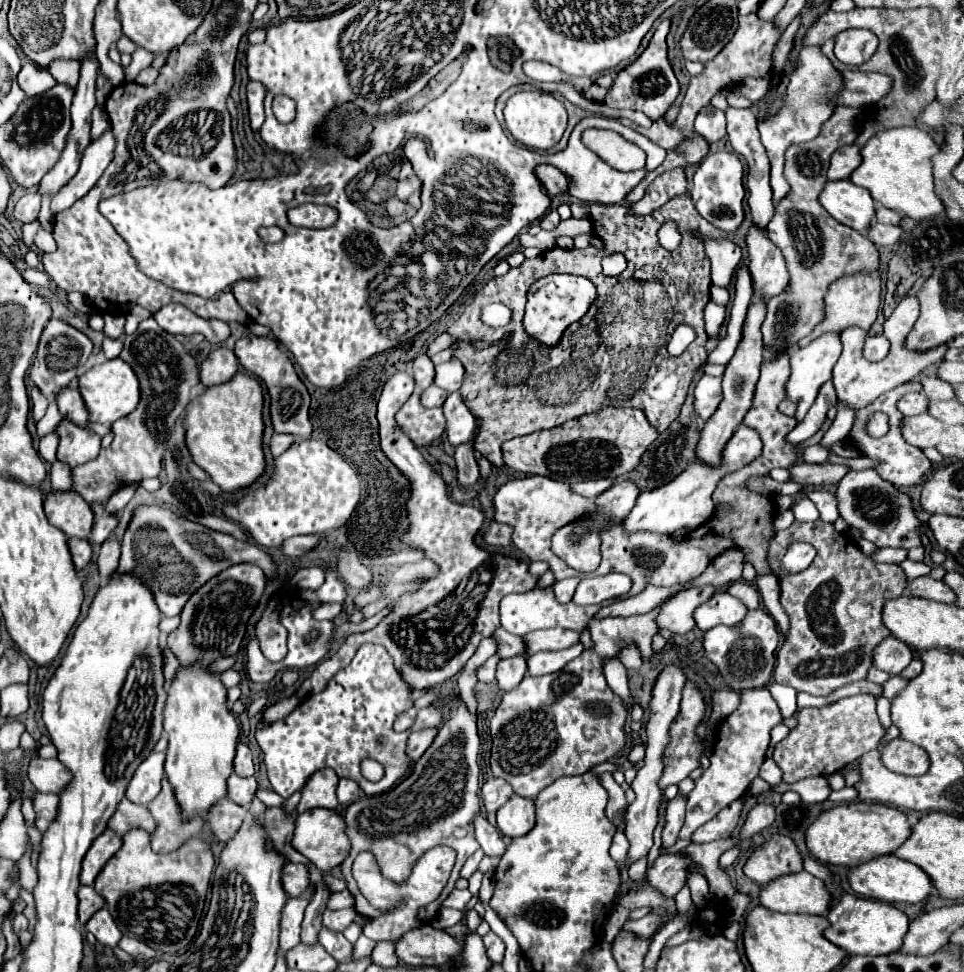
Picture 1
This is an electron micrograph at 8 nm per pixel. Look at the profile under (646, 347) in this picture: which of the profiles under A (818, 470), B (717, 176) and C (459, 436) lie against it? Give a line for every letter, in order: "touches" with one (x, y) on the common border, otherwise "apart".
A: apart
B: touches (705, 218)
C: touches (466, 404)

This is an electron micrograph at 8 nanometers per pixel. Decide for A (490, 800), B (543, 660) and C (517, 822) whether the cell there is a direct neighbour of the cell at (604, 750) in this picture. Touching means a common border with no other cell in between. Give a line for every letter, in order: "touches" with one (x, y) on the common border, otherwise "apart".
A: touches (506, 781)
B: touches (557, 670)
C: touches (523, 796)

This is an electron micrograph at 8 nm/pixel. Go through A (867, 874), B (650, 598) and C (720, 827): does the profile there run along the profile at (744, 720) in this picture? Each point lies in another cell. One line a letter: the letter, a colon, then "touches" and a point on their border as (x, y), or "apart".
A: apart
B: apart
C: touches (714, 817)

